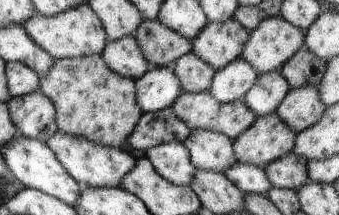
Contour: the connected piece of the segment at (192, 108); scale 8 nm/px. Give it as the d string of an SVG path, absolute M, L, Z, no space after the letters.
M210 90L200 93L182 92L177 100L172 104L174 113L180 118L192 131L199 129L212 130L221 134L225 134L232 141L240 136L244 130L256 120L256 114L239 99L230 103L217 104L215 97Z

